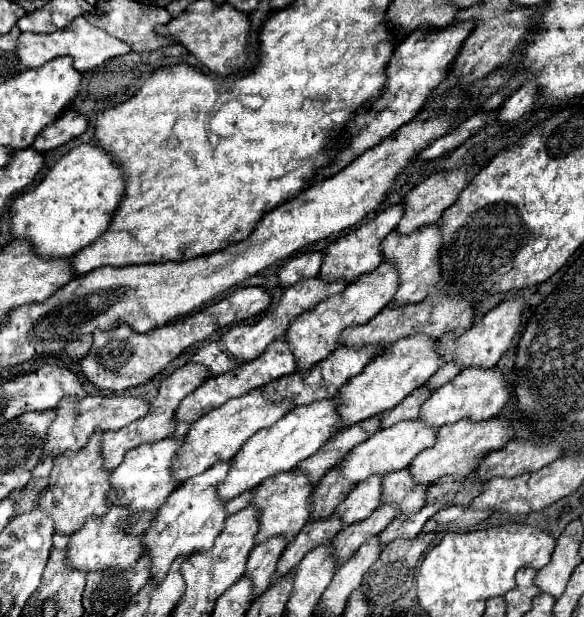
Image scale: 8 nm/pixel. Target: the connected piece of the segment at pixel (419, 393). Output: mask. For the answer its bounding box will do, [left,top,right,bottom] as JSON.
[380,386,430,428]

